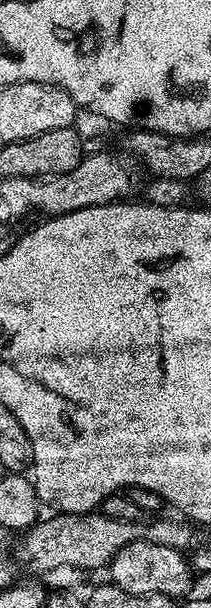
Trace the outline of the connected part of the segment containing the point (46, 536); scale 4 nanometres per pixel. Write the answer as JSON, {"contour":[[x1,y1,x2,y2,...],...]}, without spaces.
{"contour":[[54,513,51,516,51,519,43,518,29,528,19,538,23,538,19,543,17,540,16,559,21,566,23,563,34,571,54,571,57,567,75,567,78,571,98,571,101,567,102,570,109,568,110,562,116,557,116,553,120,553,120,549,124,549,124,545,132,545,141,539,156,545,168,545,181,552,185,552,195,542,193,531,195,528,178,517,173,517,174,519,154,517,151,518,154,519,151,523,146,523,147,521,133,523,101,513,88,515]]}

